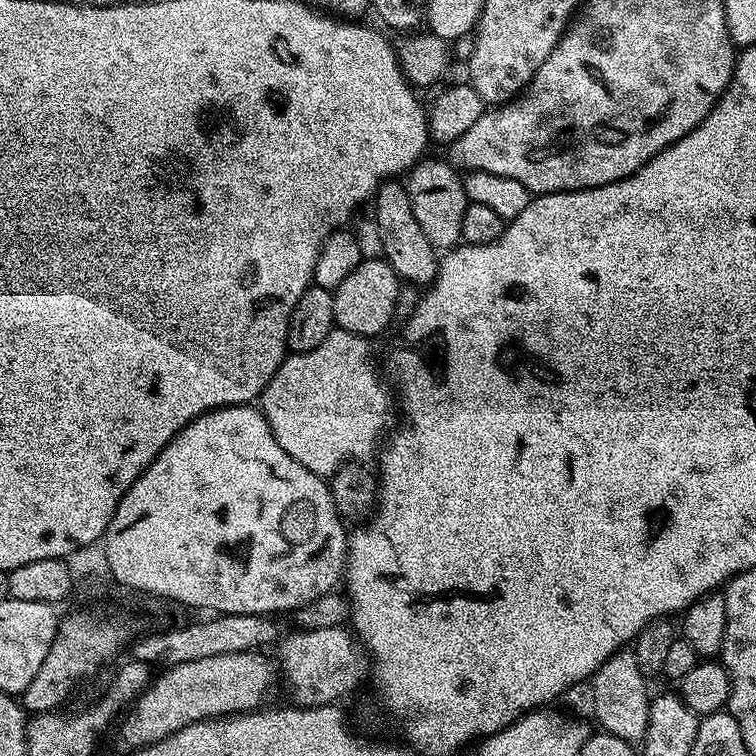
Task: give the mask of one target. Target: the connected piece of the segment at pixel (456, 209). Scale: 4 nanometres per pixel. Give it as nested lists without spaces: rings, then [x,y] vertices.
[[[425,158],[409,171],[406,187],[418,226],[432,247],[437,250],[451,250],[457,247],[461,243],[462,214],[466,214],[469,205],[461,173],[453,168],[447,159]]]

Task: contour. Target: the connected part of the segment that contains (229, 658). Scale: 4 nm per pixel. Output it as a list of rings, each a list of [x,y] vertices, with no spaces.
[[[260,650],[239,652],[238,654],[214,654],[214,658],[197,658],[194,662],[182,662],[173,668],[163,669],[159,673],[161,676],[157,680],[155,677],[148,687],[136,697],[131,707],[123,713],[122,719],[119,721],[119,724],[121,723],[121,746],[133,748],[133,750],[147,748],[149,744],[157,744],[158,741],[165,740],[172,733],[191,724],[257,711],[263,705],[260,703],[271,694],[276,680],[278,684],[277,665],[271,659],[268,661],[263,655],[265,653]]]

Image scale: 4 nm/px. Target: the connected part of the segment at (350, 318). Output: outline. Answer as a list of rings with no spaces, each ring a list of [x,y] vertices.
[[[383,258],[377,260],[361,259],[360,264],[346,278],[346,282],[339,284],[334,289],[332,301],[334,302],[335,327],[346,330],[356,338],[368,338],[364,336],[376,336],[388,328],[388,323],[395,317],[395,303],[401,286],[401,279],[396,271],[388,265]]]

